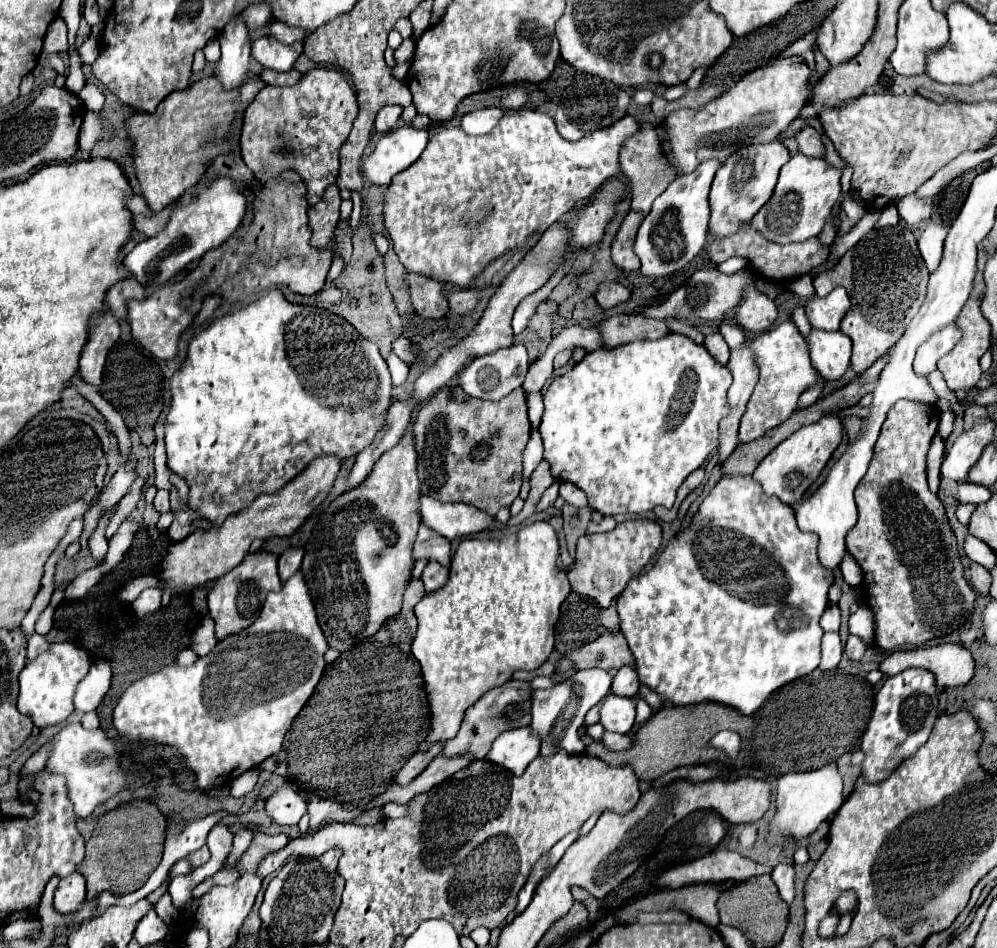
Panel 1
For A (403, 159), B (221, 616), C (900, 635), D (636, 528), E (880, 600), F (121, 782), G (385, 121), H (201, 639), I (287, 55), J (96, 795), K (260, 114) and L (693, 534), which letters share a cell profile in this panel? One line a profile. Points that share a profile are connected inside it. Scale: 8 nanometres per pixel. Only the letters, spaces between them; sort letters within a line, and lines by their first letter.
A
B
C E
D
F J
G
H
I
K
L

